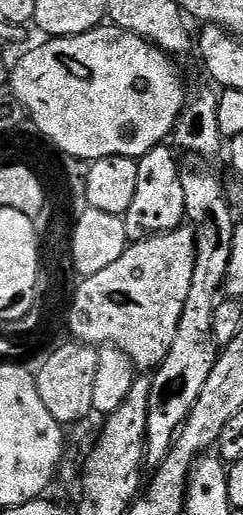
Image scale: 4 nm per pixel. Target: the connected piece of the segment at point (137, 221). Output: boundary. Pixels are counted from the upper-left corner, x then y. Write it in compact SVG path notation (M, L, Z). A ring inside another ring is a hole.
M167 146L149 150L138 157L137 163L137 194L133 194L133 202L123 217L125 234L131 242L160 236L180 227L187 220L185 186L181 186L181 164L175 161L174 154Z

